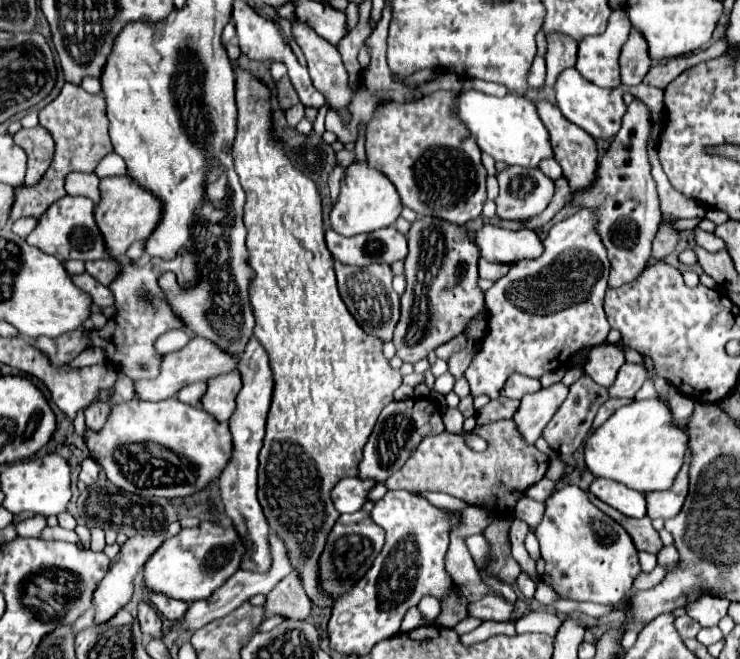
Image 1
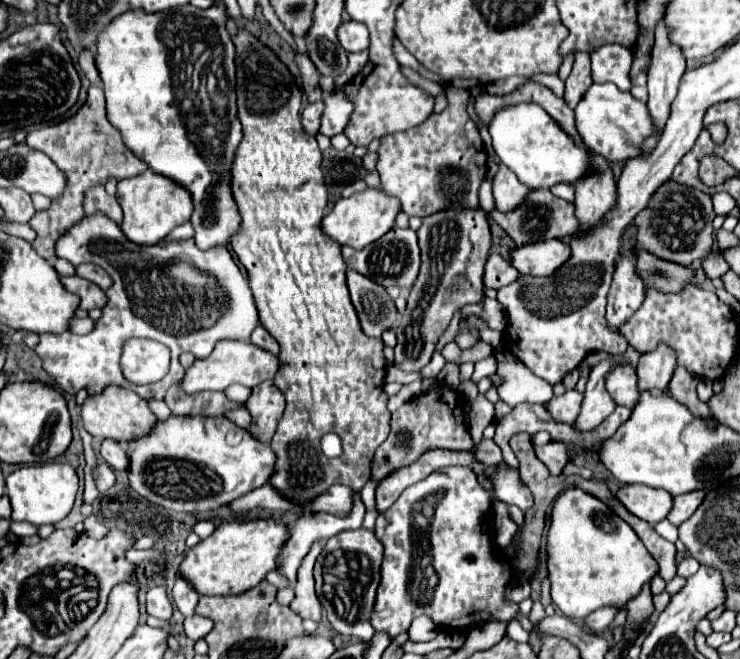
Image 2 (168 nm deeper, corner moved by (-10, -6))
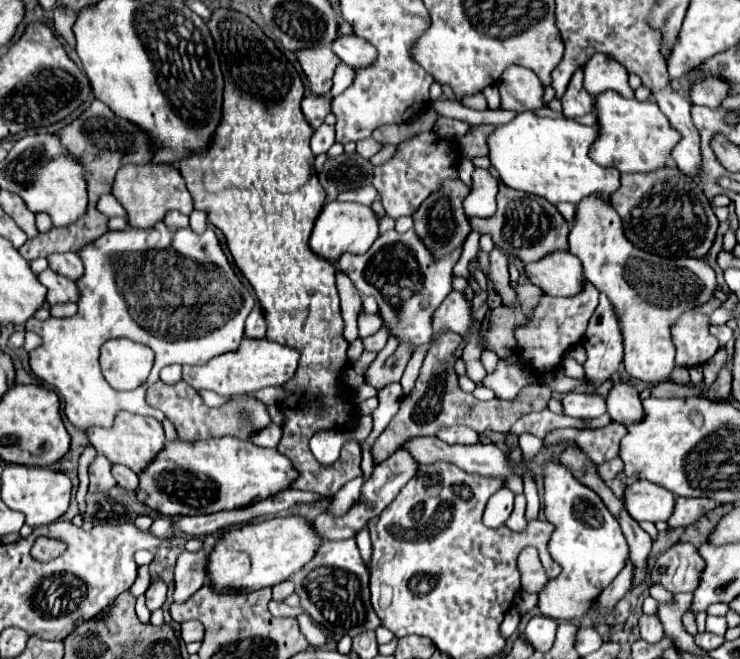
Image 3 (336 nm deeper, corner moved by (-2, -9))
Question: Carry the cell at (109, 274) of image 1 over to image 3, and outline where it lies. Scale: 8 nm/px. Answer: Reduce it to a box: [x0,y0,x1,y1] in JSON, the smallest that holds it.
[48,253,84,281]

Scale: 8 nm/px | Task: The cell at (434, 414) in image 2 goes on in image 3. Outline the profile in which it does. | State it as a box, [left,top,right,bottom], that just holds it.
[370,331,550,463]

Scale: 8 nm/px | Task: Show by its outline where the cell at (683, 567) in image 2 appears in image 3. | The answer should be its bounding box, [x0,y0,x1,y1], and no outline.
[650,543,704,593]

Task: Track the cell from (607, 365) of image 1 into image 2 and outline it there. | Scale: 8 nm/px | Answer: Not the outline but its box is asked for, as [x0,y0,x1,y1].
[606,366,640,408]

